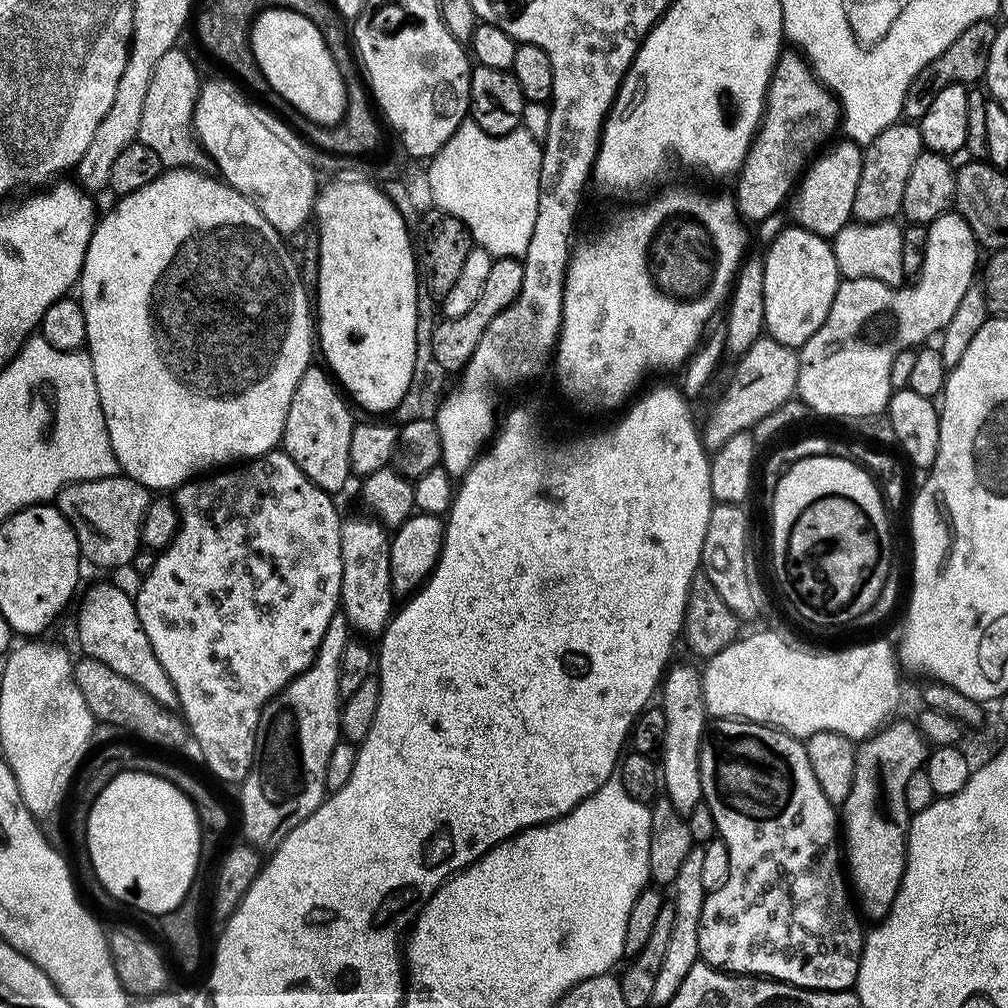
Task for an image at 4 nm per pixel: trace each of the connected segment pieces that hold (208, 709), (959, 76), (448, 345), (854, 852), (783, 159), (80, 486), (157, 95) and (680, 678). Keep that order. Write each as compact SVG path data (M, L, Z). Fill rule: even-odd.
M282 450L270 451L231 470L220 470L215 474L193 478L175 489L174 499L176 511L180 514L180 528L170 546L157 555L154 570L150 570L150 574L139 581L140 589L134 592L138 622L142 622L146 638L150 638L150 646L154 654L158 654L158 662L162 662L162 670L166 670L170 682L174 682L176 703L182 713L182 719L188 725L194 744L196 740L197 746L200 747L209 770L220 780L243 782L252 770L260 711L291 680L298 678L298 674L302 674L312 665L318 646L326 634L326 626L330 626L332 619L338 615L342 590L342 515L340 516L335 502L332 501L335 499L329 493L323 492L317 484L310 482L310 478L306 478L306 474L298 470L298 462L294 462L294 458L290 458Z
M992 20L974 22L966 30L962 30L962 34L958 34L958 38L950 42L950 46L946 46L944 53L934 58L914 77L904 99L902 116L905 121L919 122L926 114L926 110L930 110L930 102L934 102L934 98L938 98L938 94L946 90L946 86L955 84L972 86L975 85L972 84L975 80L983 81L986 62L990 62L990 46L994 46L994 38L998 31L997 25L994 25Z
M502 257L493 259L490 266L490 275L486 277L486 286L482 286L482 294L478 294L478 302L453 320L443 319L442 324L430 333L433 344L433 358L435 367L445 368L448 372L459 373L470 362L478 342L482 339L482 333L486 326L490 326L490 318L495 318L497 314L502 314L518 298L522 290L522 270L524 269L523 259L514 257Z
M893 719L878 732L873 732L866 739L856 744L854 758L854 786L842 805L842 848L846 853L846 876L854 893L859 911L879 922L887 916L890 906L900 889L904 863L908 857L908 825L910 816L902 807L906 781L910 774L921 771L928 761L930 745L920 733L919 727L908 720Z
M796 50L781 51L780 60L772 71L772 81L768 84L760 129L752 139L747 158L735 181L734 199L741 217L748 222L759 222L779 213L784 199L786 204L810 161L825 147L824 139L835 128L837 131L841 124L839 100L821 84L803 55Z
M123 474L101 480L79 480L77 484L68 484L64 487L56 495L54 503L66 518L66 522L70 522L78 538L80 555L87 563L89 560L90 563L97 564L100 568L120 568L123 564L125 567L131 565L134 554L141 551L140 531L150 503L150 492L137 480L132 480Z
M181 47L171 48L162 54L146 90L145 105L142 106L137 141L154 150L159 161L169 168L192 167L208 175L217 173L217 164L196 143L192 127L193 110L196 109L197 94L200 92L201 76L193 60Z
M673 663L665 671L662 677L662 691L658 696L659 703L666 714L666 738L662 753L662 788L666 798L674 802L679 812L689 814L696 804L704 799L700 781L700 748L704 744L710 717L704 706L701 669L695 668L692 664L675 664Z

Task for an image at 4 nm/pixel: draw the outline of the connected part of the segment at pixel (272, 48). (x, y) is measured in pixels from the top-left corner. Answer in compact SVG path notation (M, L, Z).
M266 8L252 21L250 33L252 56L260 67L260 75L269 89L273 88L299 115L306 117L316 126L333 126L345 119L348 111L348 90L344 73L336 65L333 49L328 47L324 33L297 12L285 8Z

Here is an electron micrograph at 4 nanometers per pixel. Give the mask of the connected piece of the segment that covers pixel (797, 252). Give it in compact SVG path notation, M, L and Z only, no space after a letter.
M784 226L763 253L767 335L788 348L799 349L826 322L842 279L832 245L825 237L799 226Z

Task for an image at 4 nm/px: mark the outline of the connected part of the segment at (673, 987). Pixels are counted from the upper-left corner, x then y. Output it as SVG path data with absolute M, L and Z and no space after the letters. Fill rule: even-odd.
M694 846L690 854L686 854L686 862L678 870L676 879L670 885L670 891L676 897L671 897L670 906L674 910L674 926L670 930L670 942L666 942L666 954L662 957L662 966L658 966L658 978L654 978L654 990L652 991L651 1003L663 1006L678 994L678 986L690 974L692 967L700 960L698 950L698 930L702 922L702 906L706 895L702 886L702 856L703 847Z

